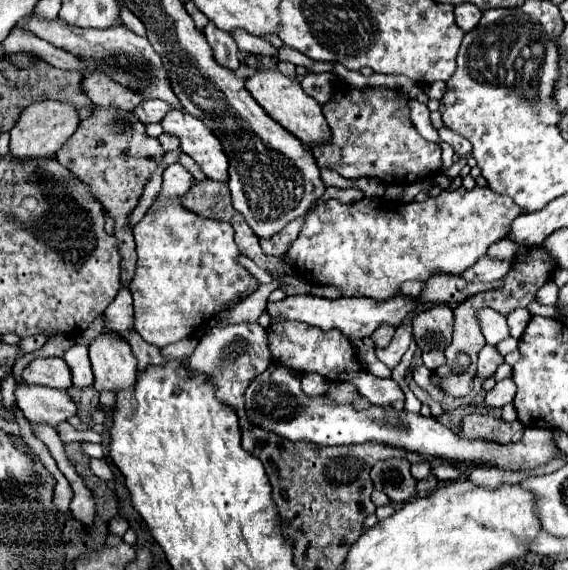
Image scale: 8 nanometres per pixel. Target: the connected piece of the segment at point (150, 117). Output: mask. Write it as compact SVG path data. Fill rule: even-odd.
M150 99L150 101L142 101L132 113L138 117L140 123L148 125L148 123L158 123L162 115L166 115L166 111L170 111L166 103L162 103L160 99Z

